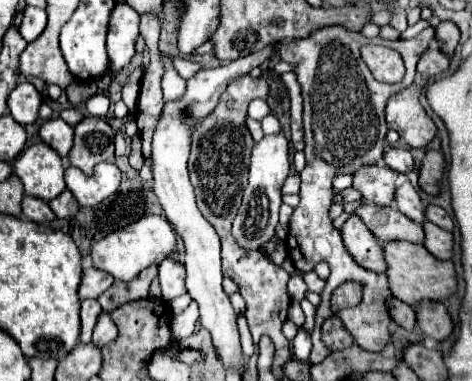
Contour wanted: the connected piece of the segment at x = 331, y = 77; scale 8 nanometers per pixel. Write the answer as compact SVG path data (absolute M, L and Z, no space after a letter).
M327 26L315 30L303 40L289 40L279 44L281 60L295 62L297 66L295 74L301 82L303 100L305 100L303 126L305 126L307 166L301 172L301 192L299 192L301 204L293 210L291 216L287 250L295 268L301 272L309 272L321 260L325 260L331 266L331 276L321 294L321 306L315 316L315 330L311 334L313 340L311 364L319 364L331 354L321 340L321 324L331 316L331 306L329 306L331 292L339 284L349 280L361 284L363 302L359 302L355 308L345 308L337 312L337 316L341 316L343 324L353 334L357 346L367 352L381 352L391 342L389 326L393 324L393 318L389 316L387 300L393 298L393 294L387 286L387 276L363 270L351 258L351 254L347 254L341 232L333 226L329 218L329 208L335 202L335 192L331 182L339 174L355 174L355 170L359 170L361 166L377 164L377 160L383 156L383 140L389 130L385 122L385 104L393 94L411 86L415 78L415 66L421 54L429 48L433 38L435 38L435 28L427 28L411 40L393 42L393 48L403 56L407 66L407 74L399 84L383 84L373 78L371 70L367 68L367 64L361 60L359 54L359 48L371 44L371 40L365 38L361 32L353 32L343 26Z

